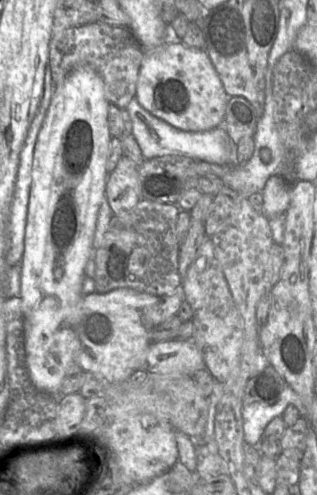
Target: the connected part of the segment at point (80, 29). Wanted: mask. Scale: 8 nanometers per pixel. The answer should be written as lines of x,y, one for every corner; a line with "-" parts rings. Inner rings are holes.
102,22
70,27
64,30
60,36
53,36
50,40
49,48
48,65
52,72
53,90
62,83
74,69
89,67
95,70
103,79
105,97
109,103
123,109
126,108
129,102
135,97
136,84
144,49
128,27
113,26

